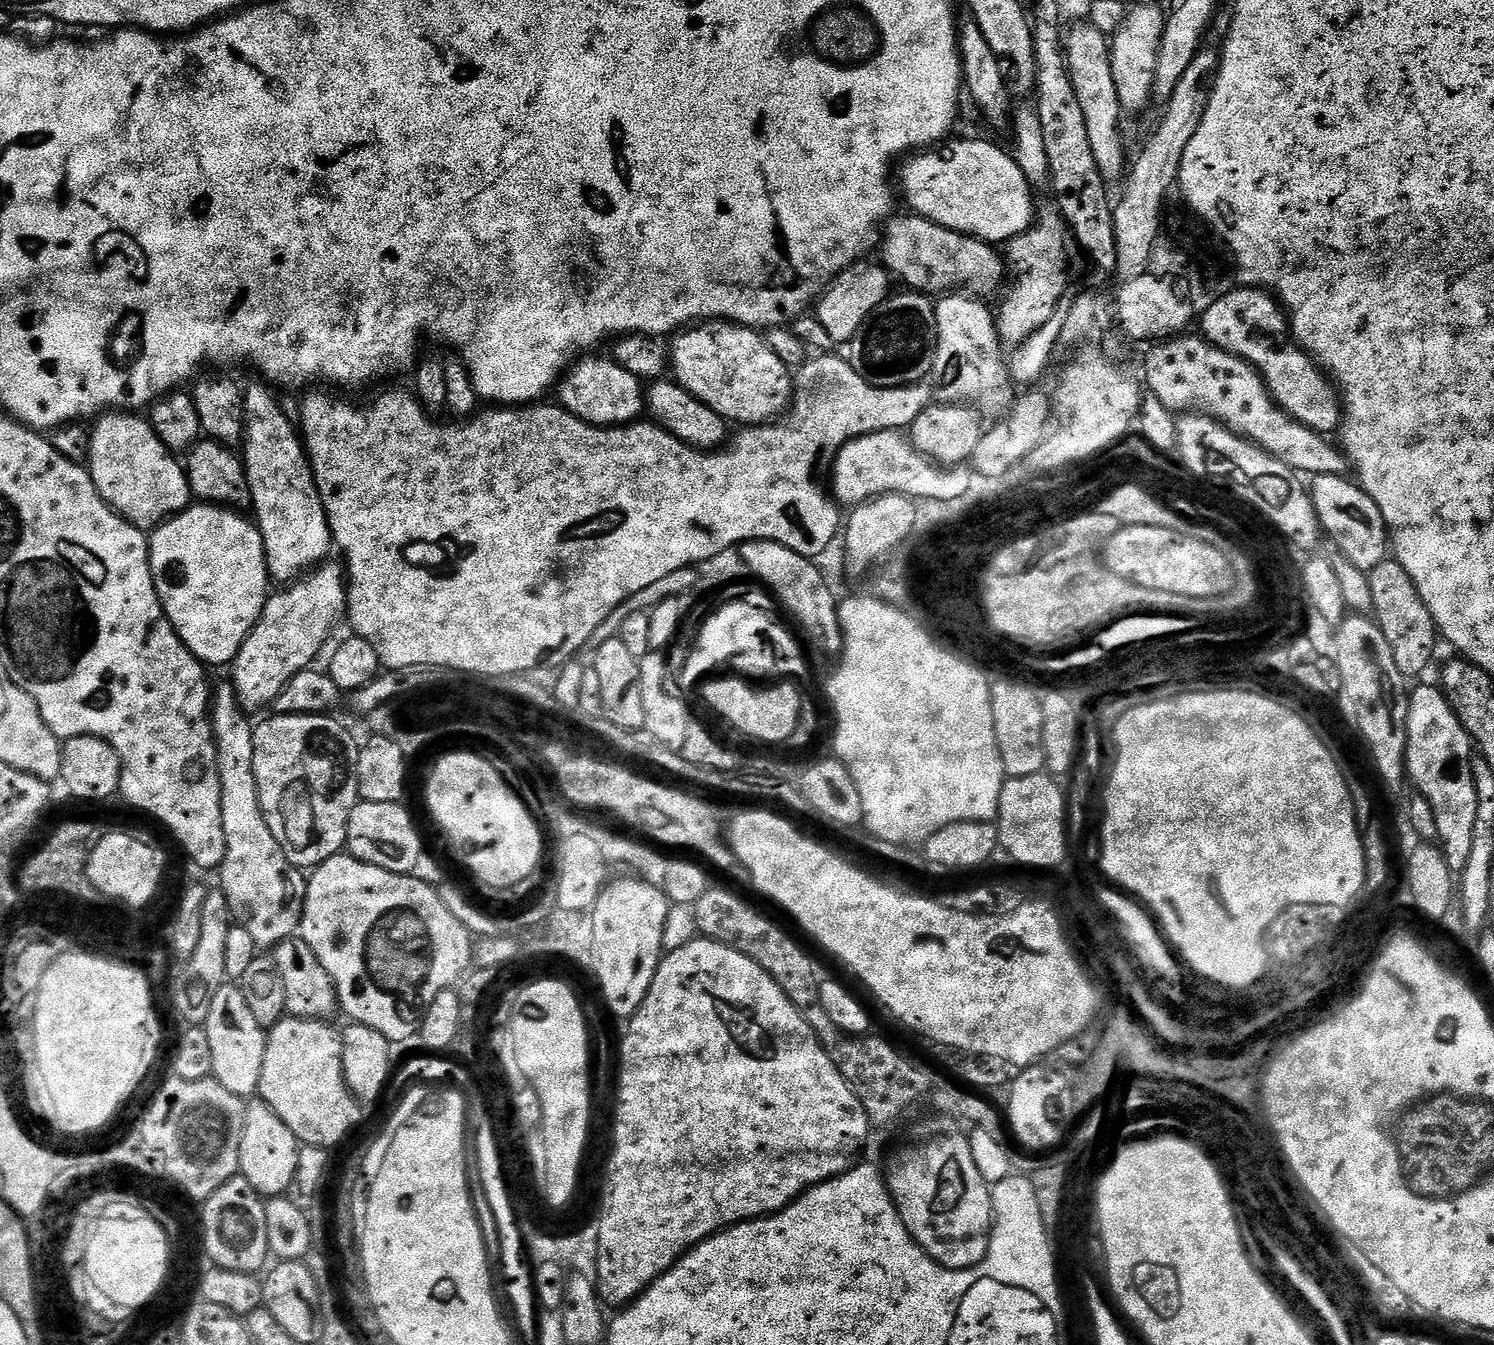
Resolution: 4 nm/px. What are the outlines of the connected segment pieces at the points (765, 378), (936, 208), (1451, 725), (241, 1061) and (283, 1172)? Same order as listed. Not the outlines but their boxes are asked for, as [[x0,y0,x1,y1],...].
[[670,320,793,426],[898,139,1036,246],[1404,682,1478,874],[202,982,268,1098],[239,1098,302,1197]]

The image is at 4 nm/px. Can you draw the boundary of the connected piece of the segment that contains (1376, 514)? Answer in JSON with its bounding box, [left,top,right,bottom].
[1310,476,1390,573]

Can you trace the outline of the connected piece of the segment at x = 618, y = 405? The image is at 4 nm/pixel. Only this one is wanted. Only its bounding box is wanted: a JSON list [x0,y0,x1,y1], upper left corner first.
[559,354,646,428]

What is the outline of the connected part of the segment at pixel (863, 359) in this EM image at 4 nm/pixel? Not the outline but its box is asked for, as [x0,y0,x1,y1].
[846,291,938,388]

